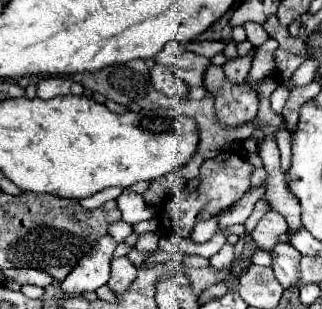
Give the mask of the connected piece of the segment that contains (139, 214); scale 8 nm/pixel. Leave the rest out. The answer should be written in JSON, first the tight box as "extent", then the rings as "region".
{"extent":[117,188,155,224],"region":[[[129,188],[123,190],[123,194],[117,198],[117,204],[123,212],[123,222],[127,224],[137,224],[143,220],[151,220],[155,216],[155,210],[145,206],[143,196],[137,192],[131,192]]]}

